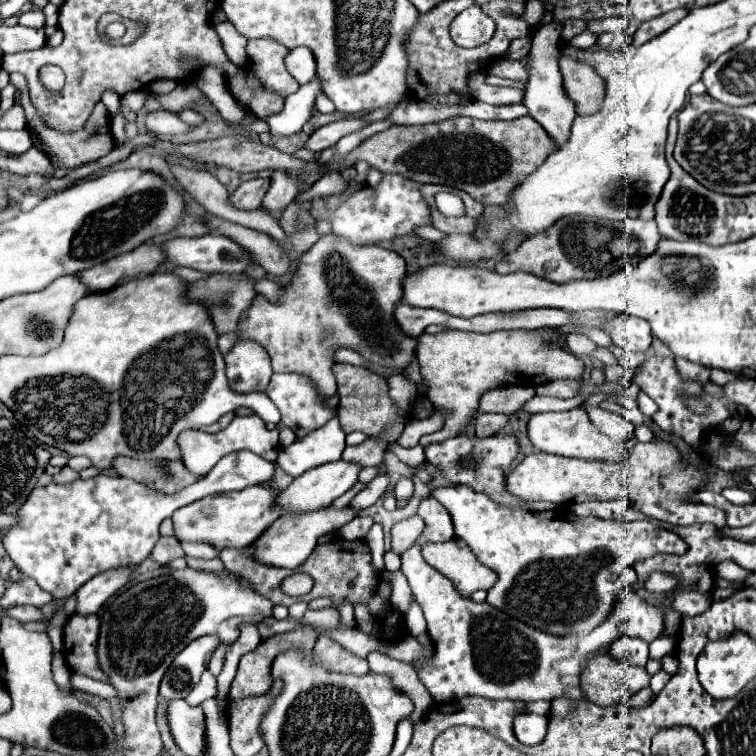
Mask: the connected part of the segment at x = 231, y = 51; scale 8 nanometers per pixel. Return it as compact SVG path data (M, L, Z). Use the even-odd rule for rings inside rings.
M230 22L216 24L216 32L218 32L218 36L220 36L222 44L224 44L226 56L228 56L236 66L246 64L246 52L244 52L244 48L246 48L246 42L248 42L248 40L244 40L244 36L240 36Z

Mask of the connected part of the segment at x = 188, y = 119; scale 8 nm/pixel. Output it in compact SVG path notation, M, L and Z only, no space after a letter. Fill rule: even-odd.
M190 108L179 112L178 115L182 121L193 126L200 126L200 124L206 120L206 118L204 118L204 114L200 114L200 112Z

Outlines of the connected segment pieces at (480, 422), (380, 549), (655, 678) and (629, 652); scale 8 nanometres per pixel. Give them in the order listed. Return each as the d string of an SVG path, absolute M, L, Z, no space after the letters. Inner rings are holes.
M480 412L474 420L474 426L476 426L476 436L492 436L492 434L498 434L504 426L506 426L508 418L504 414L486 414L486 412Z
M375 523L365 538L372 556L372 564L378 574L384 572L384 532L379 523Z
M660 670L660 672L656 673L652 676L650 680L650 688L652 689L653 693L657 695L662 688L668 683L670 680L671 675L664 672L664 670Z
M620 636L610 646L612 656L620 656L620 660L628 660L630 664L644 666L648 662L648 642L642 638L632 638L632 636Z

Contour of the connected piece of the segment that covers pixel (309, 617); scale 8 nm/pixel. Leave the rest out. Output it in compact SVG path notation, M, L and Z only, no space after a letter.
M324 608L324 610L308 610L302 618L302 624L324 628L324 630L336 630L340 626L340 614L336 608Z

